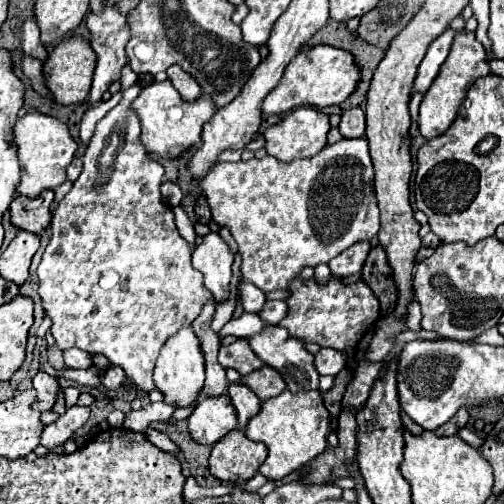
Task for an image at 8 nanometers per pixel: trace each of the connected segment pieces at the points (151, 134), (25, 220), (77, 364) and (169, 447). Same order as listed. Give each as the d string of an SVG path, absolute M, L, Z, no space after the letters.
M169 80L153 82L151 86L143 88L141 94L133 100L131 110L141 120L141 144L147 152L161 158L177 158L187 148L197 146L201 142L203 124L215 114L215 108L213 104L209 104L207 96L201 96L201 100L195 100L195 104L187 104L185 100L181 100L179 92Z
M45 190L43 192L43 204L37 210L29 208L31 198L25 196L17 196L9 208L11 212L11 222L13 226L39 234L41 230L49 228L51 224L51 202L53 202L53 190Z
M71 348L69 352L63 354L65 366L67 368L91 368L93 366L93 356L89 352L81 352L79 348Z
M151 426L145 430L145 436L147 436L153 444L157 444L161 450L167 450L167 452L175 452L175 450L177 450L177 446L167 438L167 434L163 434L163 432L159 432L159 430L151 428Z

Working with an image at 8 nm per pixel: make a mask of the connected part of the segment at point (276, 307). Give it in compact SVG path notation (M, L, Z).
M267 302L259 312L259 316L269 324L279 324L287 316L287 310L289 308L285 302Z

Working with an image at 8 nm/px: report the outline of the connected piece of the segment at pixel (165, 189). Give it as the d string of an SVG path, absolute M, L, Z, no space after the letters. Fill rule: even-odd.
M167 181L160 187L163 198L166 198L168 204L172 207L178 206L183 197L183 193L177 184Z

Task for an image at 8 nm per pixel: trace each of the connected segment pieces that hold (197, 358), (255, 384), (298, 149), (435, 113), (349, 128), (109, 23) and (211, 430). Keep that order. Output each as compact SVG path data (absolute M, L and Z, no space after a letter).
M191 326L181 328L175 336L171 336L153 370L153 380L157 390L161 390L165 394L165 402L169 404L177 404L177 406L189 406L191 402L197 400L197 392L203 388L205 382L205 362L203 362L203 352L201 352L201 342L195 336Z
M263 366L261 370L255 370L251 374L245 374L243 384L249 386L259 396L259 400L269 400L285 390L285 382L281 374L277 374L277 370L269 366Z
M295 108L279 124L267 128L265 148L281 162L313 158L327 146L329 116L315 108Z
M461 30L451 46L451 52L447 56L447 60L443 62L437 78L433 80L433 84L429 86L429 90L423 96L423 102L419 106L419 118L417 118L417 126L419 126L419 134L425 140L437 138L441 136L451 122L455 120L459 106L467 94L467 90L471 88L471 84L479 78L479 76L487 76L489 74L489 64L485 60L485 48L481 42L475 40L473 32L465 32Z
M361 106L349 108L347 112L343 112L339 132L345 138L363 138L365 136L365 112Z
M105 4L105 10L101 14L91 12L87 16L87 28L91 32L91 48L97 54L97 68L95 68L93 86L91 86L91 94L89 94L89 104L95 104L95 102L101 100L101 96L109 88L109 84L119 80L119 72L127 62L125 44L129 40L129 26L127 26L127 18L121 16L117 12L117 8L113 8L111 4Z
M227 394L207 396L197 402L193 414L187 418L189 434L197 444L213 446L227 432L237 428L237 412Z

